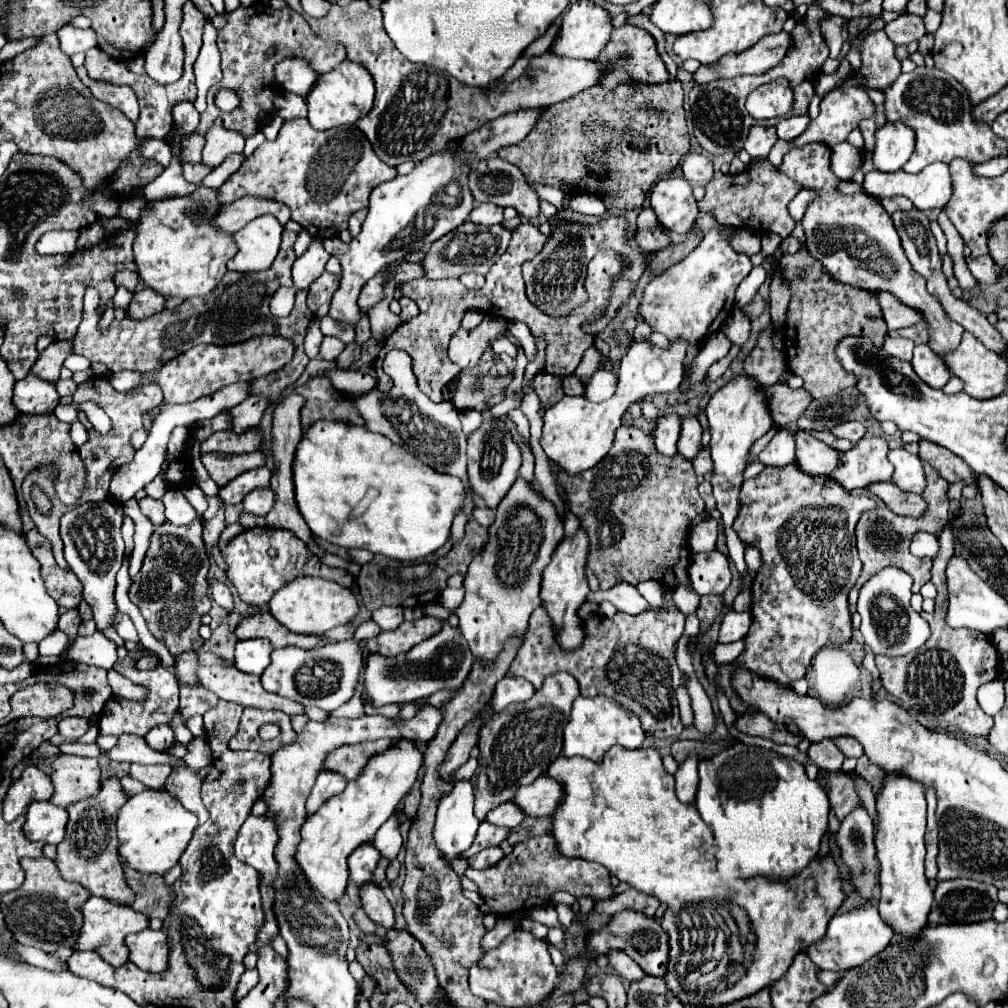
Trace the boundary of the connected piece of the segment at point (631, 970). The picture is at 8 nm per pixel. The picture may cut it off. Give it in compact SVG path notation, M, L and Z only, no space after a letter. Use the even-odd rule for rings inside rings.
M615 950L615 952L609 952L607 958L609 958L609 966L611 966L619 976L623 976L623 978L627 978L627 980L631 980L631 982L645 978L645 972L643 972L625 952Z

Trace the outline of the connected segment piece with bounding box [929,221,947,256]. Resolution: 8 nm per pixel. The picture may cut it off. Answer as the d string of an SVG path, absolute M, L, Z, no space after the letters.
M931 221L929 227L931 228L931 232L933 232L933 235L936 238L939 254L941 256L945 255L947 253L947 239L943 231L941 230L941 227L939 226L937 221Z

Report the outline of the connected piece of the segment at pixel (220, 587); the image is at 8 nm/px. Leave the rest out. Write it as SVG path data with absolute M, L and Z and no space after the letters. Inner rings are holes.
M213 580L211 582L211 596L217 604L221 604L225 610L231 610L233 608L233 596L231 596L231 590L227 588L227 584L219 582L219 580Z

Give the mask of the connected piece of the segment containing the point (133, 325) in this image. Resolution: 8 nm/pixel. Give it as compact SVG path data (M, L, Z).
M287 232L287 236L283 236L283 242L281 242L281 250L273 262L273 266L265 272L227 272L221 280L221 284L207 296L203 298L189 298L185 302L181 302L175 310L165 310L165 312L159 312L147 320L129 320L129 318L123 318L121 322L119 320L113 320L113 324L109 326L107 332L99 332L97 330L97 322L101 320L101 314L97 314L97 306L99 306L99 294L97 290L93 288L87 288L85 290L85 302L83 302L83 322L79 326L79 332L75 336L75 354L79 356L85 356L87 360L97 360L97 362L105 362L109 370L157 370L157 366L163 366L165 362L173 360L175 354L179 354L177 350L169 350L169 348L193 348L197 344L219 344L219 346L227 346L227 344L237 344L237 342L245 342L249 338L255 338L255 336L285 336L285 338L291 338L295 342L295 348L299 352L299 360L293 360L289 364L289 368L283 368L275 374L269 374L265 380L253 380L251 382L251 394L253 396L263 396L267 398L271 404L277 404L285 394L287 394L287 388L291 390L293 384L297 382L297 378L303 374L305 366L309 364L309 358L303 350L303 340L305 340L305 334L307 334L307 326L309 322L313 320L313 312L307 308L307 292L305 290L299 290L297 292L297 302L295 302L295 308L293 312L287 316L287 318L275 318L271 316L269 312L269 300L271 296L275 294L275 290L279 286L293 286L293 280L291 280L291 266L295 262L295 250L293 250L293 244L295 244L295 238L297 238L297 232Z

